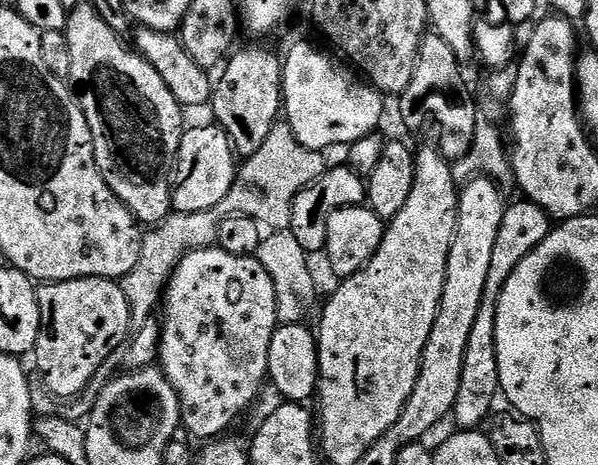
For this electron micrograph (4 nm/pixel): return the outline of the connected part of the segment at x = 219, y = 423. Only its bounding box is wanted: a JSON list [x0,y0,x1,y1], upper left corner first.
[159,246,275,438]

